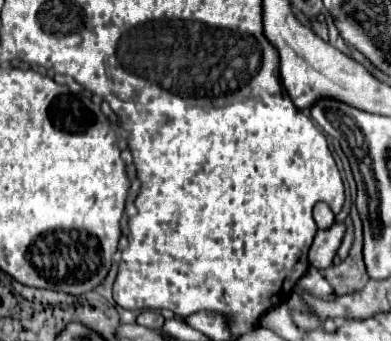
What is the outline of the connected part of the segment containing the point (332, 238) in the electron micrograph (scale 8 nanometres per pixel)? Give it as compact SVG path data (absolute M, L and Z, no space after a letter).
M335 223L328 230L318 230L314 243L310 247L310 265L314 265L316 269L326 269L334 263L336 251L340 247L344 237L346 227L344 223Z

